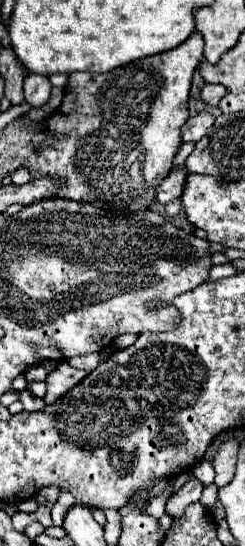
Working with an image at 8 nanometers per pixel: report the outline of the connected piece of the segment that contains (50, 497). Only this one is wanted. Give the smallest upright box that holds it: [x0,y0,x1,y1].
[35,485,63,509]

